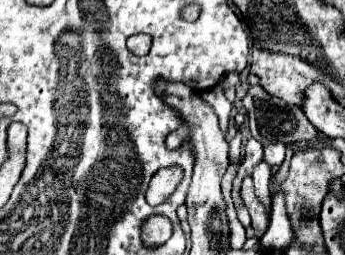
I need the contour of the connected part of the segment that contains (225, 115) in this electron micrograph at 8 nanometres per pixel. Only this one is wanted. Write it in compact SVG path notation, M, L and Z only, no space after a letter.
M216 85L211 89L202 91L201 97L214 109L219 119L219 126L224 135L227 135L230 124L232 104L224 96L221 86Z

